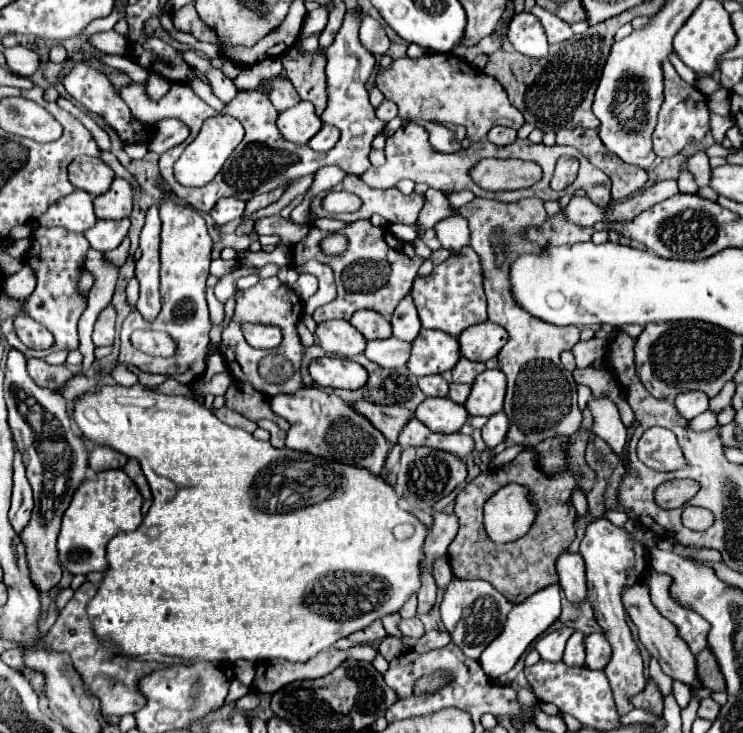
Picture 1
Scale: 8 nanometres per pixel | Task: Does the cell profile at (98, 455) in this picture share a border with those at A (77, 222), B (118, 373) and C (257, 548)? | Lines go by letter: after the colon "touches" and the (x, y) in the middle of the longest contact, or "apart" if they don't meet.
A: apart
B: apart
C: touches (112, 448)

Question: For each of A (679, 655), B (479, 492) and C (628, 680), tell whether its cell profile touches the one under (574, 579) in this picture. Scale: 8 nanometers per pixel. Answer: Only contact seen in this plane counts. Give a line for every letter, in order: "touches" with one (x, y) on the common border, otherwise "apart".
A: apart
B: touches (555, 567)
C: touches (585, 573)

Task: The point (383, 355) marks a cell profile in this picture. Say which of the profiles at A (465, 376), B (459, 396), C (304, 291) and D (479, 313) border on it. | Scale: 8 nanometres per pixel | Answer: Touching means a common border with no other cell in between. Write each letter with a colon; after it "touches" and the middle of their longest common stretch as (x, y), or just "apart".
A: apart
B: apart
C: apart
D: apart

